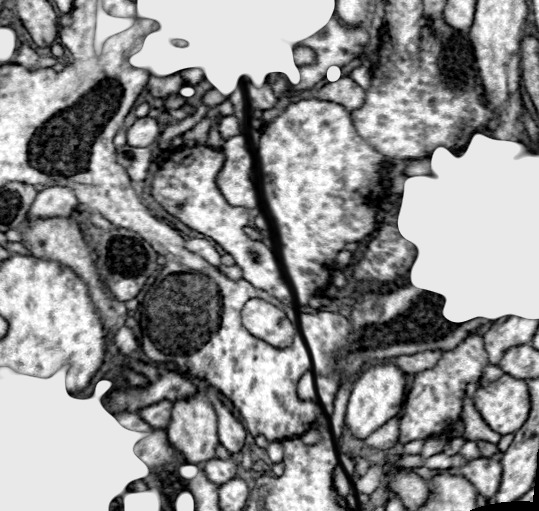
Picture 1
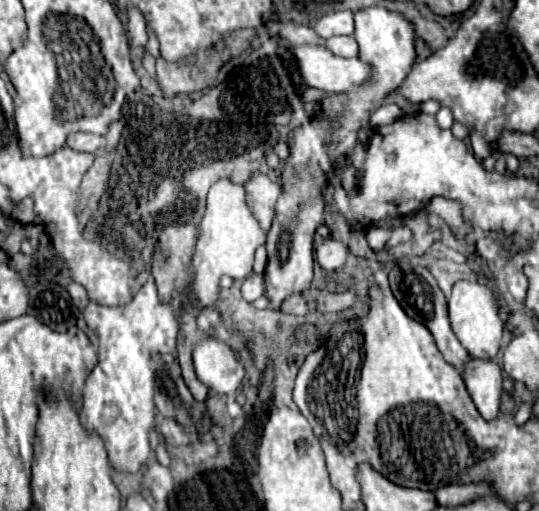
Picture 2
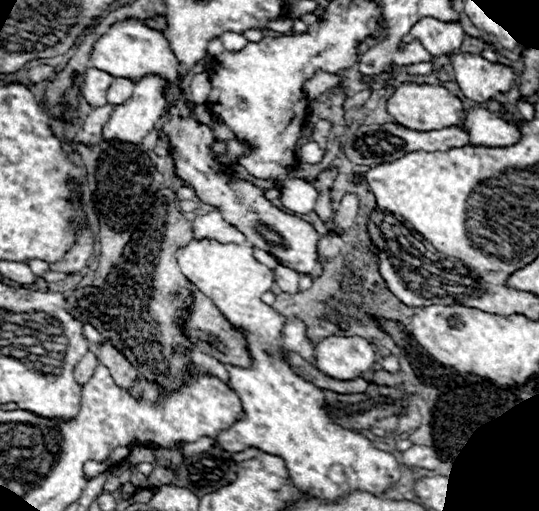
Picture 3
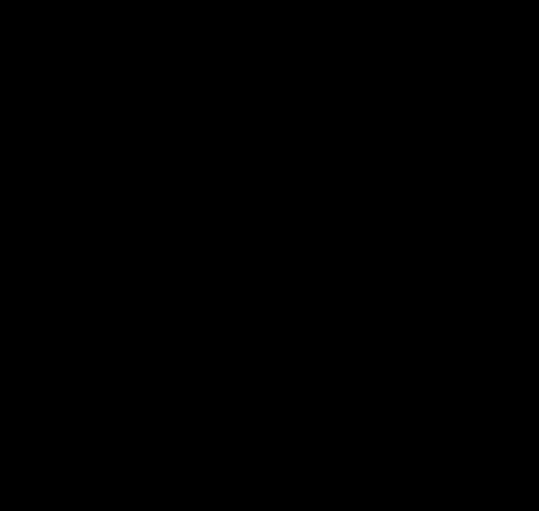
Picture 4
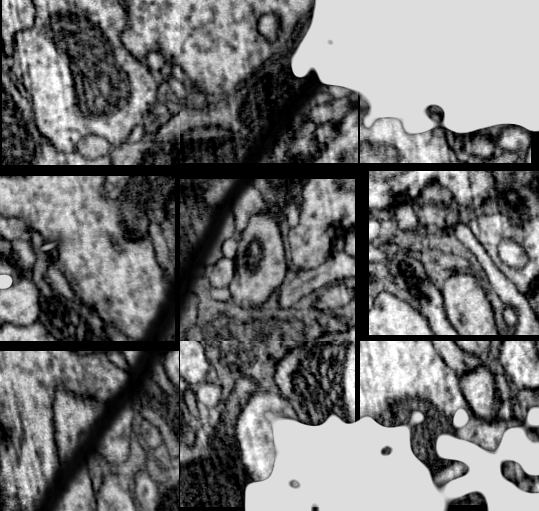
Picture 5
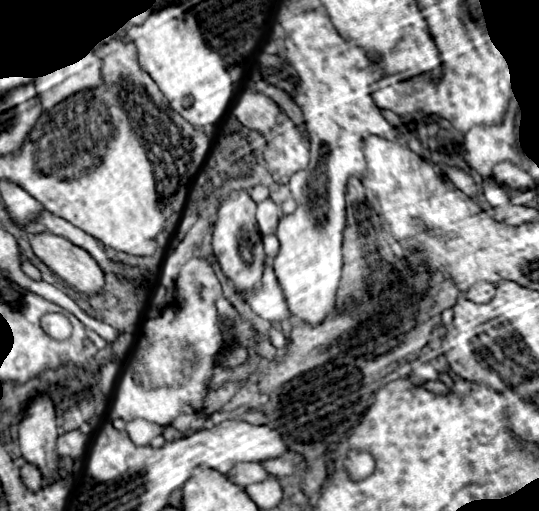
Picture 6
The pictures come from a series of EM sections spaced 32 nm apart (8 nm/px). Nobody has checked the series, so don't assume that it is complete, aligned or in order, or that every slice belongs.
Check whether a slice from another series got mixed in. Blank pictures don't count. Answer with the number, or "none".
1

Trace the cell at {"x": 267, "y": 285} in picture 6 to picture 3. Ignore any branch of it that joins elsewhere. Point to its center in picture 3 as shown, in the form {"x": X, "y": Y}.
{"x": 212, "y": 225}

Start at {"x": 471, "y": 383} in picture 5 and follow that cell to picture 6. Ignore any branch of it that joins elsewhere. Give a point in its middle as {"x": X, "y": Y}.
{"x": 21, "y": 204}

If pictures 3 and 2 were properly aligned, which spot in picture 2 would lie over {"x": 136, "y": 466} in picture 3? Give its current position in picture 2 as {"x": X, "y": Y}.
{"x": 22, "y": 236}

